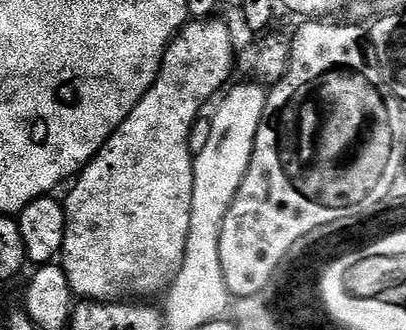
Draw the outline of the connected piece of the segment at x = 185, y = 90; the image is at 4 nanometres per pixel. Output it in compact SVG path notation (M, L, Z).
M219 16L188 21L167 45L155 83L133 112L129 112L117 132L109 136L95 159L79 171L70 187L72 190L65 197L67 223L61 265L76 299L92 302L151 300L154 294L162 295L170 287L183 263L193 208L195 163L189 148L189 132L204 113L203 105L232 81L231 73L234 75L236 70L235 38Z

